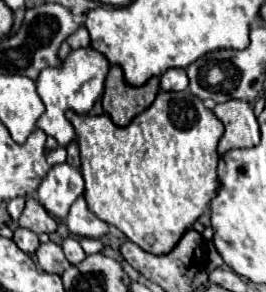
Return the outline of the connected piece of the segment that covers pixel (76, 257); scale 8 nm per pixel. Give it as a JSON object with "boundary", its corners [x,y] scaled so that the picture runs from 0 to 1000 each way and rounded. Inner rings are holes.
{"boundary":[[[252,808],[229,842],[237,842],[237,863],[244,863],[244,877],[252,877],[252,890],[267,904],[297,904],[320,884],[320,863],[312,863],[312,849],[305,849],[305,836],[297,836],[289,815]]]}

